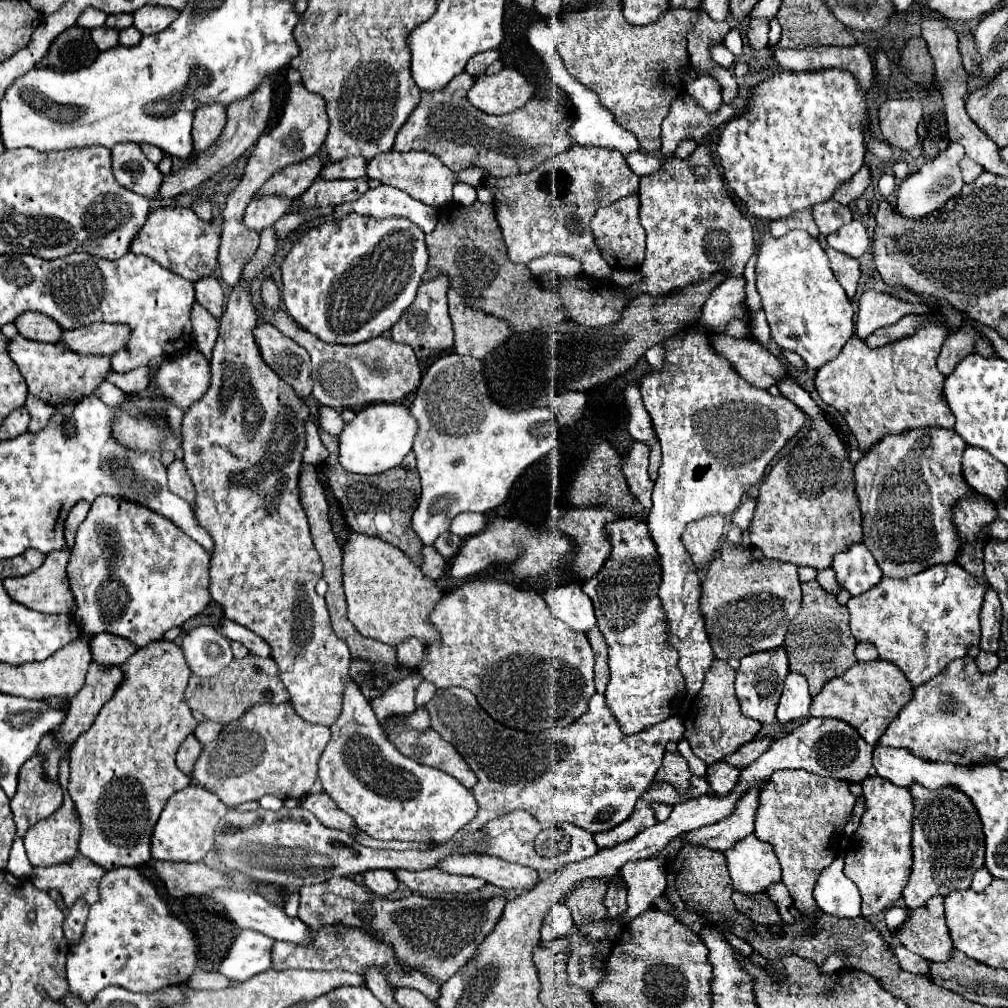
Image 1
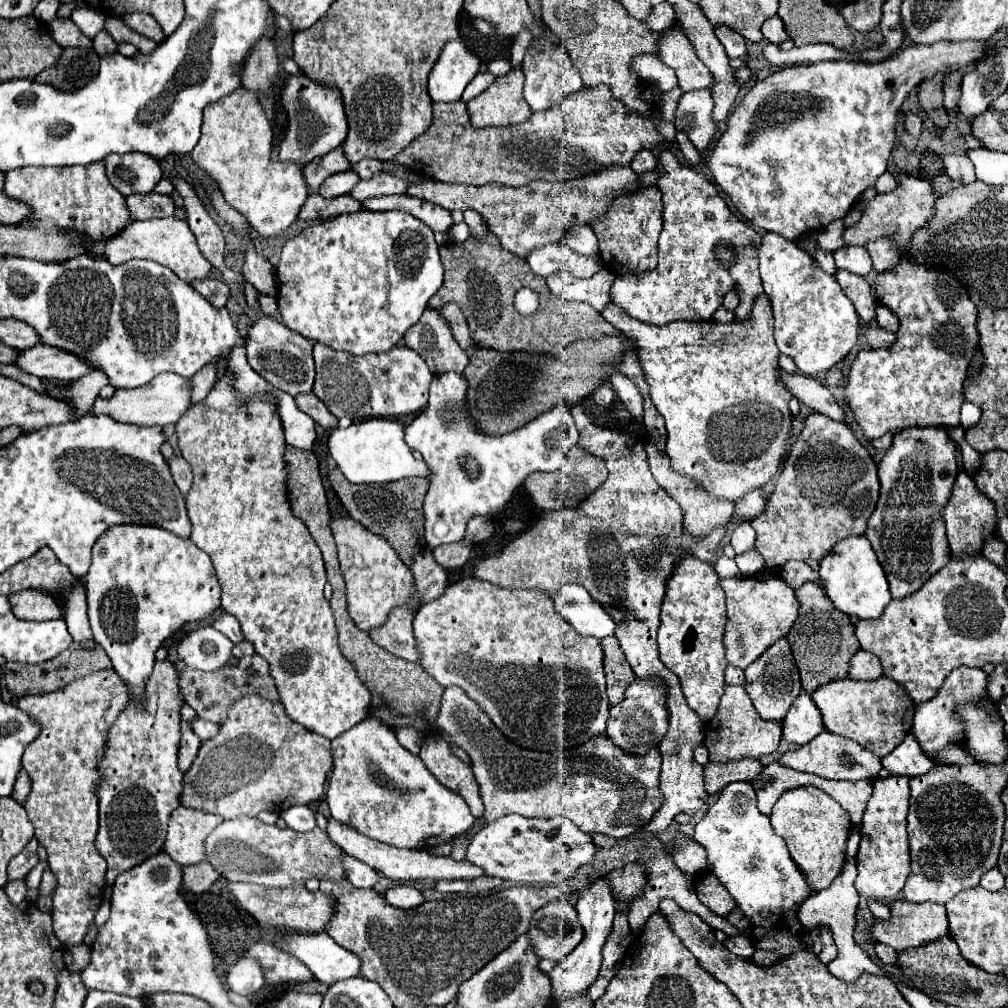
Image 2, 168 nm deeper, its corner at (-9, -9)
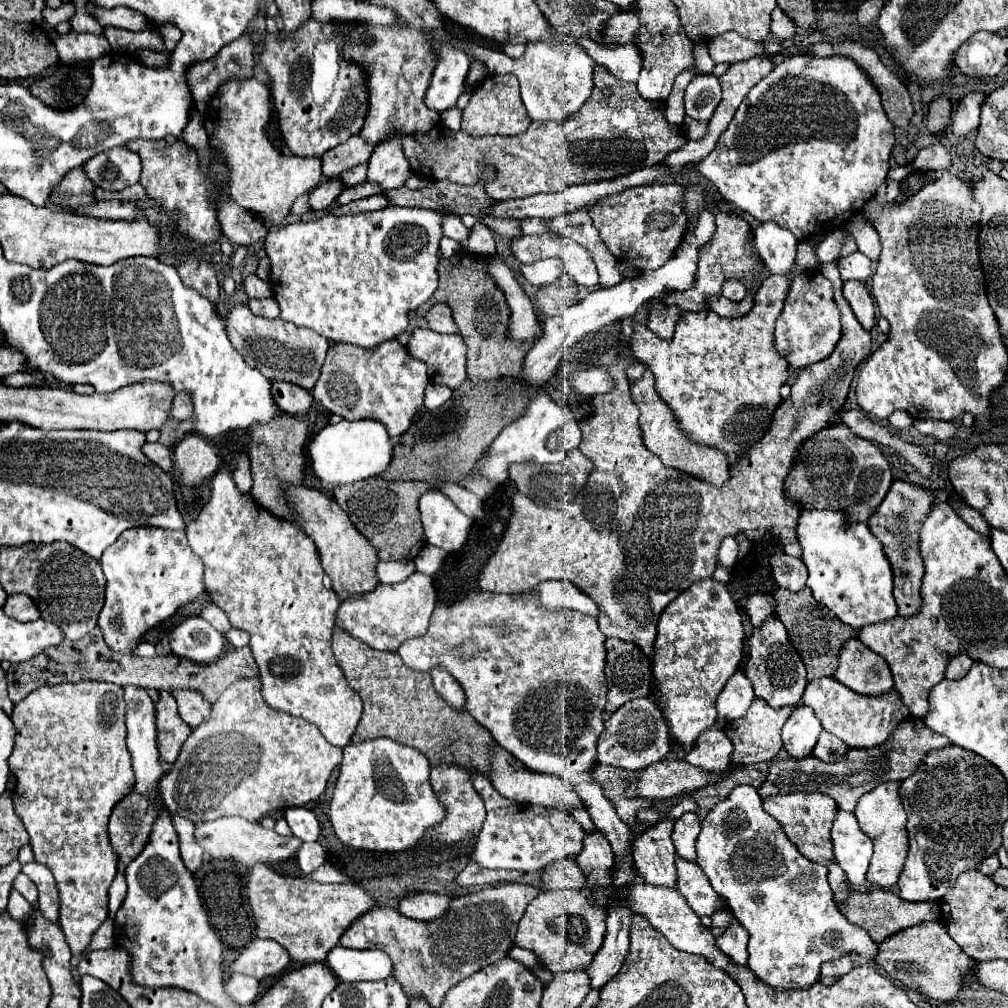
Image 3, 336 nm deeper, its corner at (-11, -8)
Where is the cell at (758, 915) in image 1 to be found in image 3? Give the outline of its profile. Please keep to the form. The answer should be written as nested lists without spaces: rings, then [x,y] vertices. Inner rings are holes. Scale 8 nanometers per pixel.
[[[719,910],[719,912],[715,912],[715,914],[711,916],[711,920],[713,920],[713,924],[711,924],[711,934],[719,938],[719,936],[723,934],[723,930],[731,926],[731,922],[735,920],[735,916],[733,916],[729,910],[725,910],[725,912]]]

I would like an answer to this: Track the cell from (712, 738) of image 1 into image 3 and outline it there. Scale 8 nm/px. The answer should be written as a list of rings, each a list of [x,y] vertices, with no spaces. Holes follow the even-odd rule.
[[[755,698],[753,704],[749,706],[747,714],[743,718],[731,720],[723,726],[723,732],[727,732],[727,736],[733,742],[733,752],[731,752],[731,762],[741,766],[741,764],[753,764],[753,762],[765,762],[765,760],[773,760],[777,756],[777,752],[783,748],[781,742],[781,728],[787,722],[787,718],[791,716],[793,708],[779,708],[773,710],[765,704],[765,700]]]

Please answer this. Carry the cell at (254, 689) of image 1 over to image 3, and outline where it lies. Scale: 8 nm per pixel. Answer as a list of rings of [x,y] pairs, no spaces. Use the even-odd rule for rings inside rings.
[[[95,628],[81,640],[75,640],[75,642],[67,640],[61,646],[49,648],[43,654],[31,658],[27,662],[11,664],[11,668],[7,670],[9,698],[13,702],[23,700],[29,692],[41,688],[41,686],[53,686],[53,684],[63,684],[63,682],[81,682],[81,680],[101,680],[101,682],[113,682],[119,686],[139,684],[139,686],[145,686],[151,690],[163,688],[167,692],[193,690],[193,692],[199,692],[209,704],[215,704],[217,696],[223,694],[223,690],[227,690],[235,680],[243,680],[243,678],[259,678],[259,670],[257,670],[257,664],[255,664],[249,648],[231,650],[229,654],[221,656],[219,660],[215,660],[209,666],[197,666],[195,662],[179,658],[175,654],[153,656],[153,658],[117,654],[105,644],[99,628]]]

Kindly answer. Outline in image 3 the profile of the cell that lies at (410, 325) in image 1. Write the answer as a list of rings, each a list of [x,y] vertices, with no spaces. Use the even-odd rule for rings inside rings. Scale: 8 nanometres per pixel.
[[[415,328],[407,342],[407,350],[413,358],[419,358],[427,364],[431,382],[445,384],[455,390],[467,376],[467,346],[461,336],[437,334],[429,328]]]

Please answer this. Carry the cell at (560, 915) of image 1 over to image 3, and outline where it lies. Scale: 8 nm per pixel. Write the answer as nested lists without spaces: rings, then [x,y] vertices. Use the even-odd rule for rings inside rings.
[[[543,890],[525,910],[515,944],[537,954],[539,962],[555,972],[585,970],[593,954],[599,950],[605,934],[605,908],[595,908],[583,894],[575,890]]]

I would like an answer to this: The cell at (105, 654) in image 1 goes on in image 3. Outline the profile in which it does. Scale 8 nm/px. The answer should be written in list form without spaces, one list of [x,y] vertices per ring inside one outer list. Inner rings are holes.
[[[91,680],[43,686],[15,704],[11,720],[19,732],[9,758],[11,772],[17,776],[17,786],[13,788],[15,812],[21,816],[31,836],[29,844],[35,852],[35,860],[45,864],[55,876],[61,898],[59,928],[71,952],[79,954],[89,946],[91,936],[107,918],[107,890],[117,874],[117,856],[105,828],[113,806],[135,784],[131,754],[127,750],[123,688]]]

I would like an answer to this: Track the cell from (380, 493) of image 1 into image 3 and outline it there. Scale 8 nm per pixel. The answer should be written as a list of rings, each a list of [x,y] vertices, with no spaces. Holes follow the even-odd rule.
[[[371,478],[333,490],[337,504],[347,512],[351,522],[377,548],[379,560],[409,560],[411,550],[423,540],[417,500],[429,488],[421,480],[383,480]]]

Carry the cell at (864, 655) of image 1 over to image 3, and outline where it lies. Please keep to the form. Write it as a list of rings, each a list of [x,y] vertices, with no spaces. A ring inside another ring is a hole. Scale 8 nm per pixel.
[[[851,638],[839,656],[835,680],[859,694],[881,694],[893,688],[893,676],[887,662],[869,650],[859,638]]]

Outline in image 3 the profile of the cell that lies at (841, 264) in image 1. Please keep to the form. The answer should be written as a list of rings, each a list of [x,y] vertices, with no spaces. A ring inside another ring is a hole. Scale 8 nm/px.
[[[847,280],[843,286],[843,296],[847,298],[851,310],[855,312],[857,320],[865,330],[871,330],[875,326],[875,302],[867,290],[865,284],[859,284],[855,280]]]

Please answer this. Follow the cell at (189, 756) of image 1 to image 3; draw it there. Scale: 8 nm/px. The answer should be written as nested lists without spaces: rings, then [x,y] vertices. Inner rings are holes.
[[[159,692],[161,700],[157,702],[157,746],[161,758],[171,766],[179,758],[179,746],[191,734],[191,726],[179,720],[179,710],[171,692]]]

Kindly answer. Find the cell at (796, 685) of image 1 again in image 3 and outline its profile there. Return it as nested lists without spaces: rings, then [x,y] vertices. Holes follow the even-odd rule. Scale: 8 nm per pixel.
[[[805,704],[797,706],[783,726],[783,746],[793,758],[805,758],[811,754],[823,726],[819,718]]]

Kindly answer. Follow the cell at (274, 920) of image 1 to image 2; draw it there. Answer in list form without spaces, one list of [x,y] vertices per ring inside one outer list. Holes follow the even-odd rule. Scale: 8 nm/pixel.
[[[283,933],[273,941],[277,947],[283,947],[285,951],[297,955],[297,959],[301,959],[311,969],[315,979],[325,985],[333,985],[361,973],[361,959],[337,945],[327,933]]]

